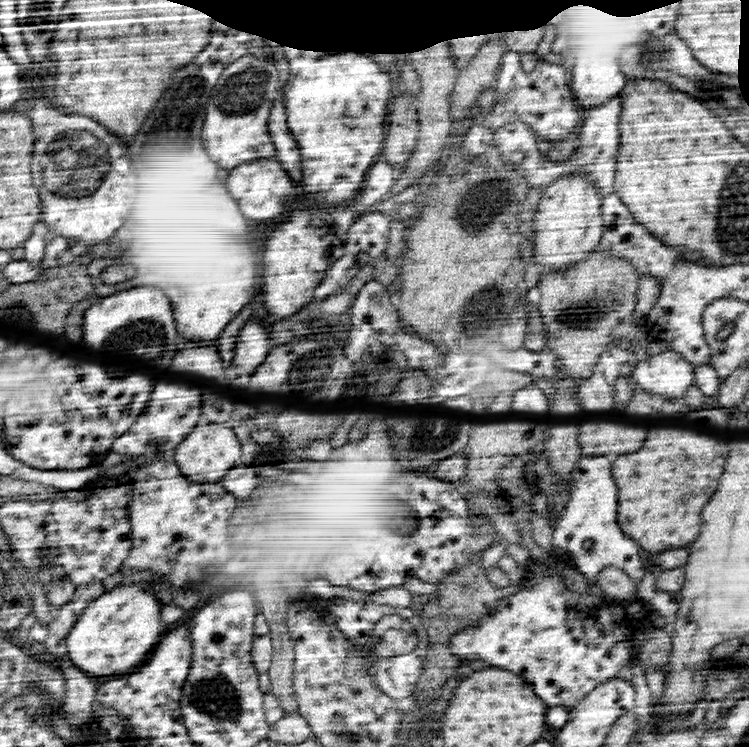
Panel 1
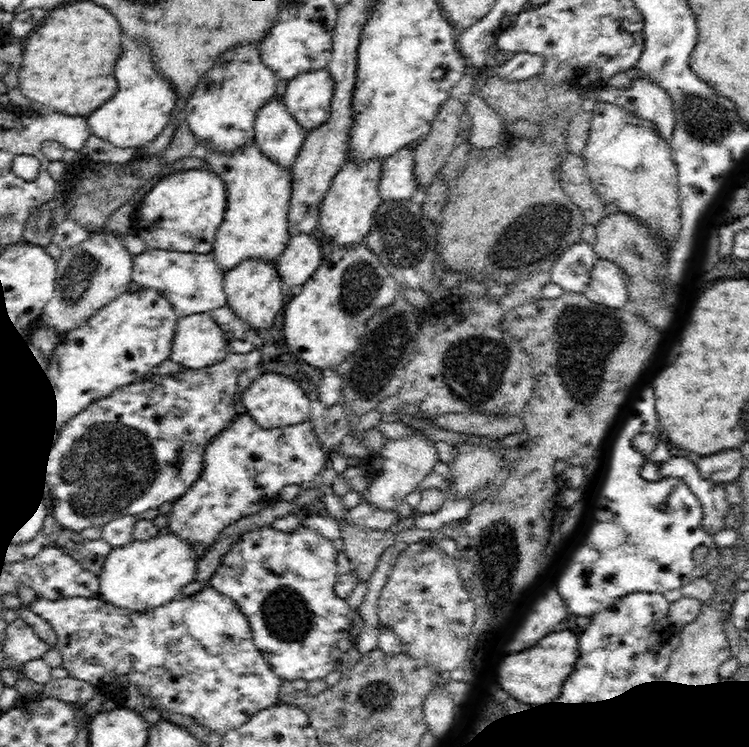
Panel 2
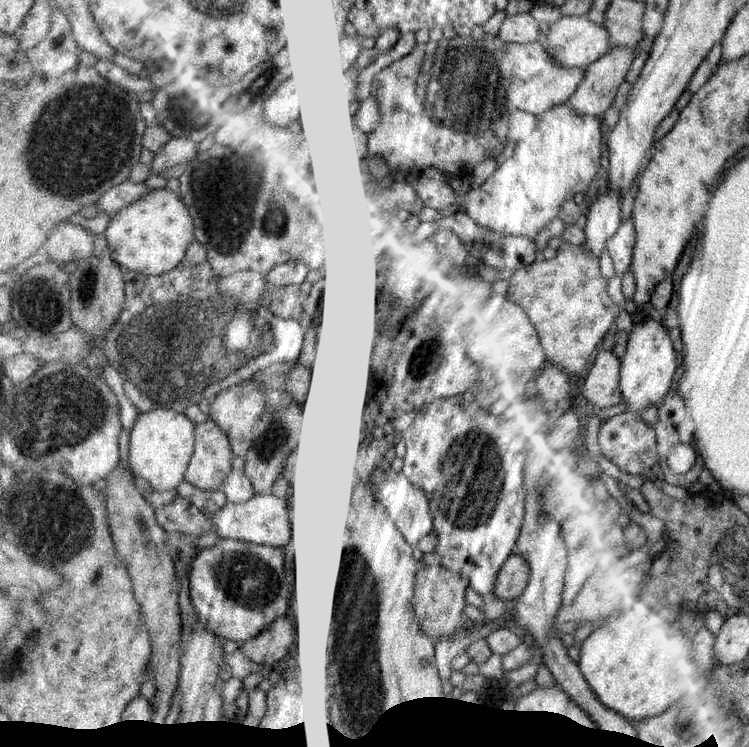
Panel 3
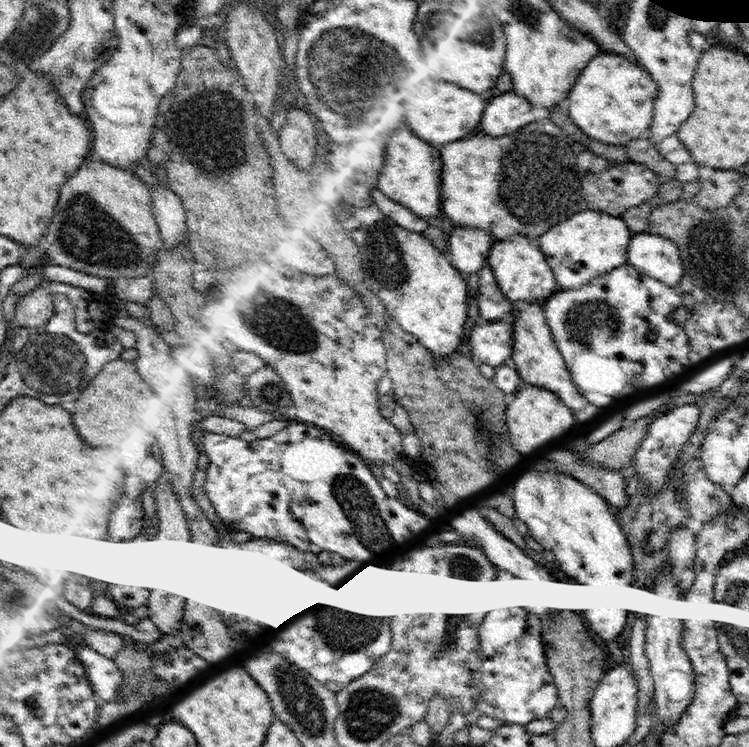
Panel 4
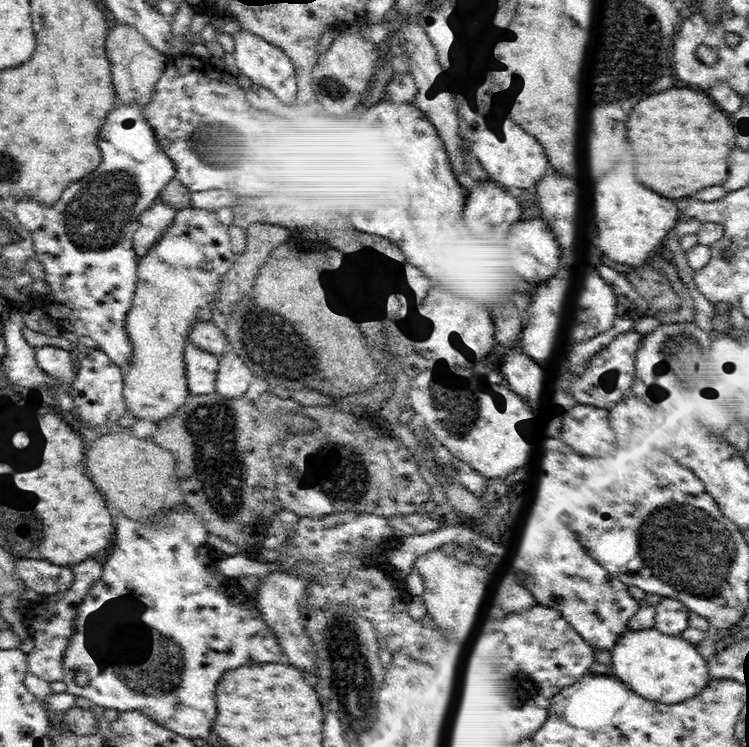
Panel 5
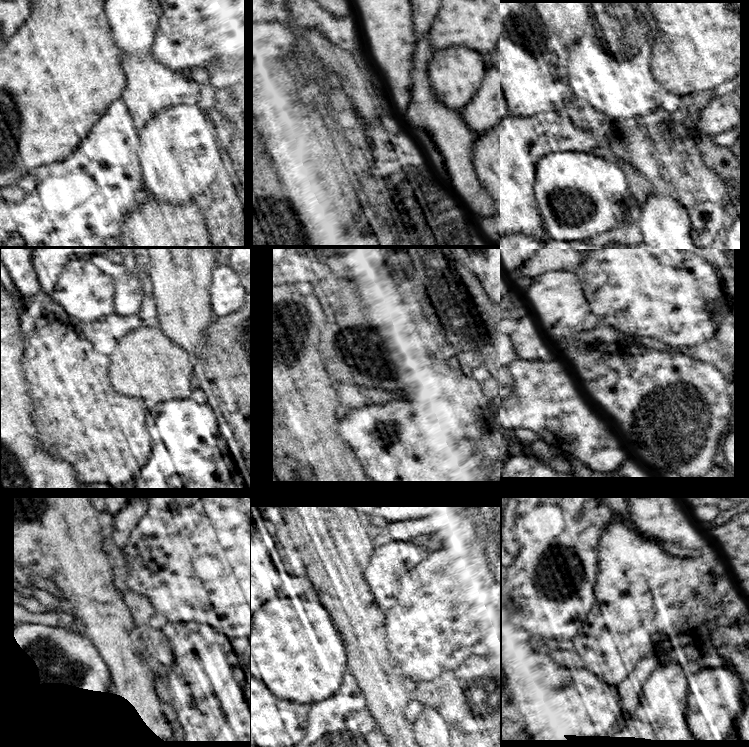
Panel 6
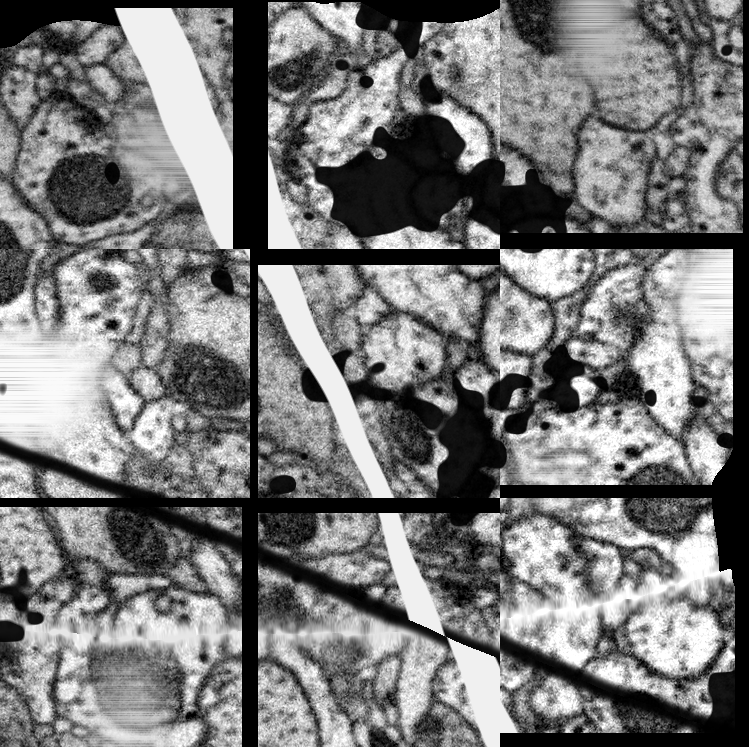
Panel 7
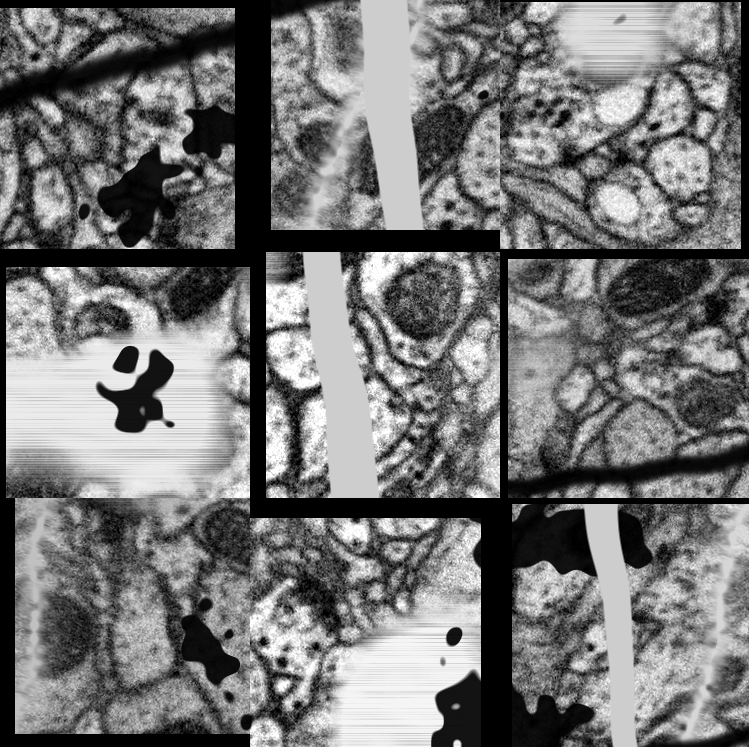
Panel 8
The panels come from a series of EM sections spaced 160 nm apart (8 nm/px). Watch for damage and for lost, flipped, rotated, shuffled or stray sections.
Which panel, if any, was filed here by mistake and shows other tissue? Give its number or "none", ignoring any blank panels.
3

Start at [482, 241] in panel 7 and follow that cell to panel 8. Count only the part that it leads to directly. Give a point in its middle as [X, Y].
[238, 376]

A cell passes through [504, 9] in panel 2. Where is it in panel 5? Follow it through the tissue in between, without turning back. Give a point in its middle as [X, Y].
[269, 68]

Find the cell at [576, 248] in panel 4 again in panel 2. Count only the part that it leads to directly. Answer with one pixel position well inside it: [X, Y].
[179, 213]

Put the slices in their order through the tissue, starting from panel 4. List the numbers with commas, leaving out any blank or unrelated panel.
4, 8, 1, 6, 2, 5, 7

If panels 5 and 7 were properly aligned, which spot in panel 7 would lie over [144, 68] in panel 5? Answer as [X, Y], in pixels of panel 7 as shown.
[8, 119]

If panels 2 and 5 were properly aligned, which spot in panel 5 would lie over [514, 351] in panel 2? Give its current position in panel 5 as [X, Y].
[290, 445]

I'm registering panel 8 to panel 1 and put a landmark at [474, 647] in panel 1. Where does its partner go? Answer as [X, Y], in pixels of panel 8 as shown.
[494, 71]

